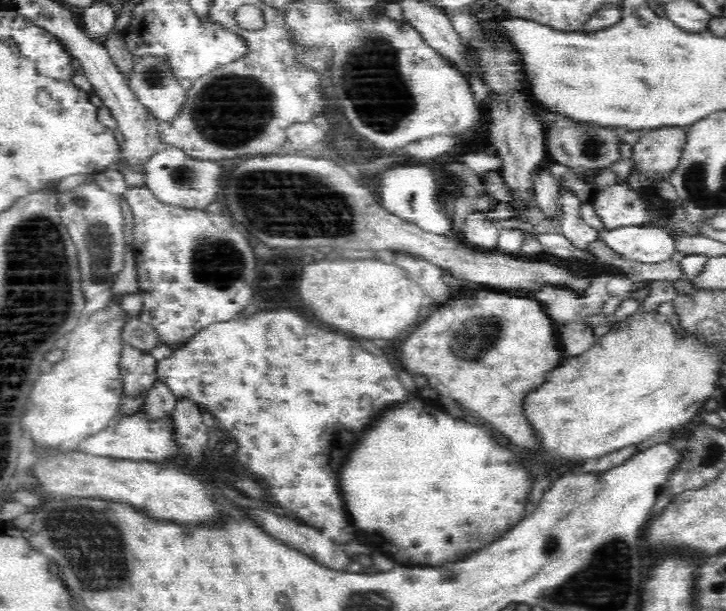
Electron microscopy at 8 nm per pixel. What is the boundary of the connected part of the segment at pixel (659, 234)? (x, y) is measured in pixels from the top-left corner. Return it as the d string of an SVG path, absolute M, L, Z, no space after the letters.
M628 226L598 233L612 250L642 264L670 262L678 252L676 240L666 231L644 226Z

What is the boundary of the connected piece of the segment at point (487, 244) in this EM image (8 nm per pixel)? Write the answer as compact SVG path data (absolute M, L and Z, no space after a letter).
M470 210L462 218L463 240L472 248L494 250L499 229L484 211Z

